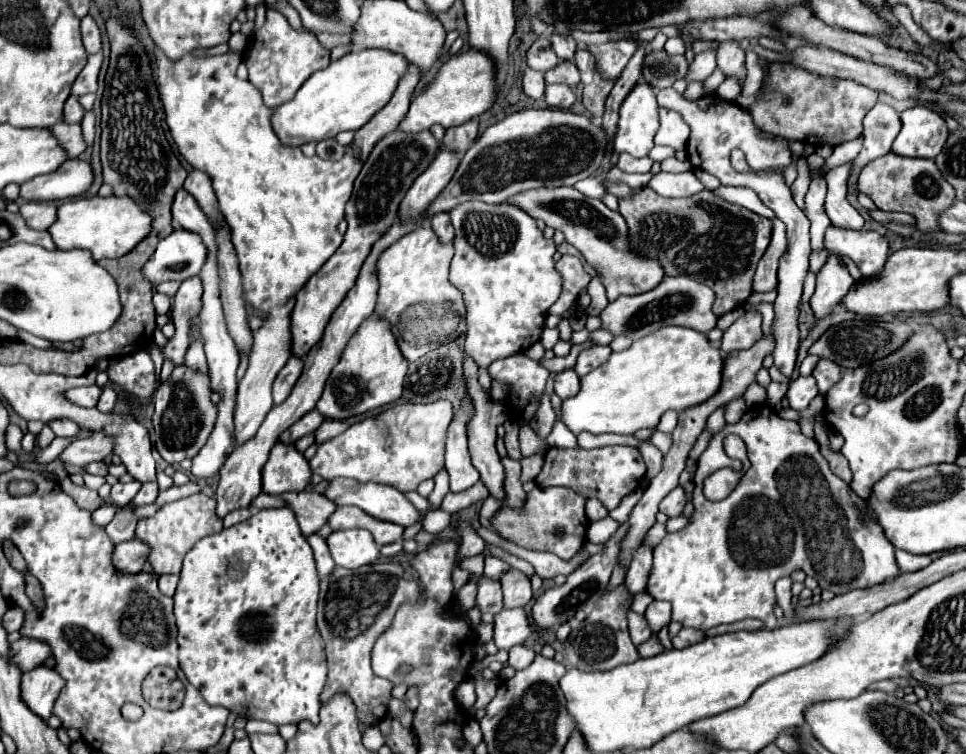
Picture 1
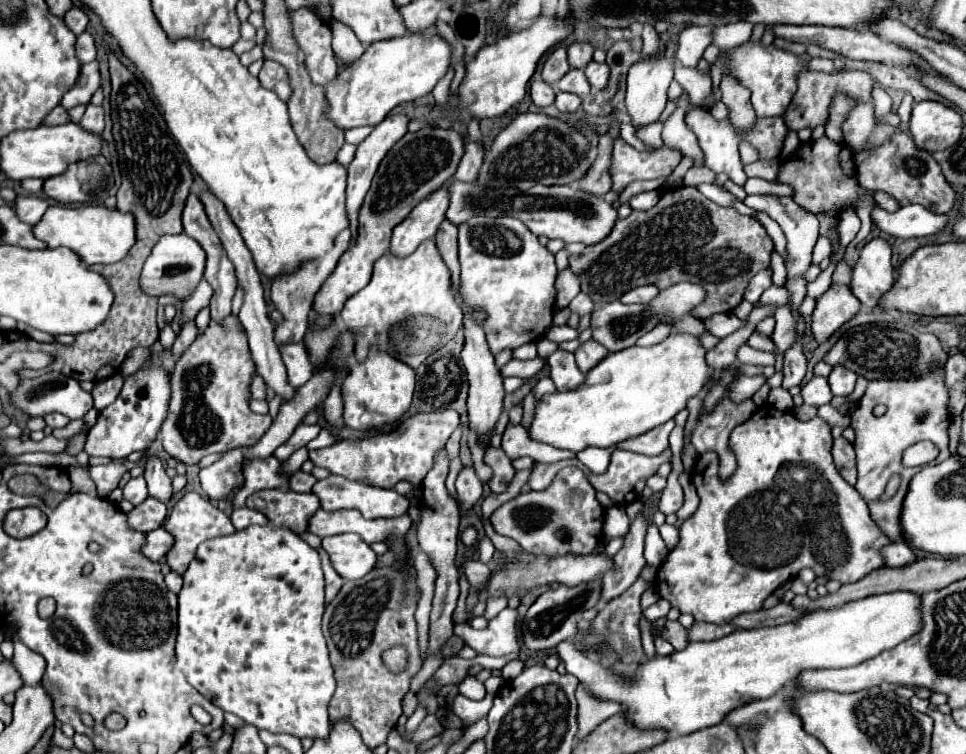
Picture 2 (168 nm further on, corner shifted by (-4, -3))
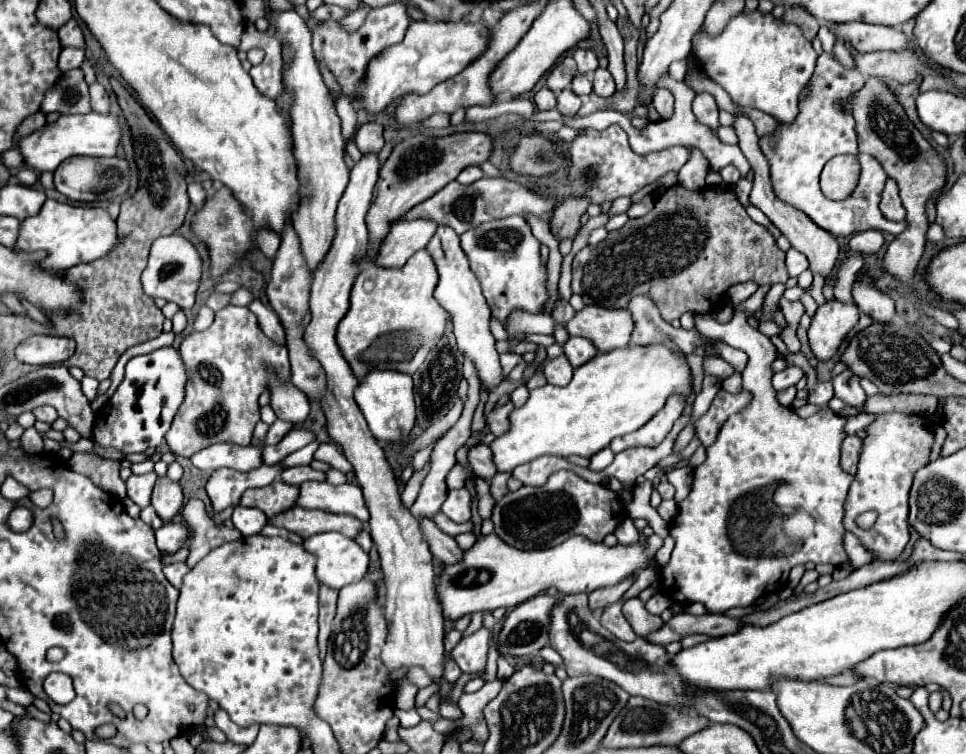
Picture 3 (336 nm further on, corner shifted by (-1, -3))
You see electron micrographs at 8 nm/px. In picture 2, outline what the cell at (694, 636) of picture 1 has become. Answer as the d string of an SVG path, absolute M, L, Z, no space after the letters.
M666 622L662 636L672 642L674 650L682 650L688 646L688 630L684 626L680 626L680 622Z

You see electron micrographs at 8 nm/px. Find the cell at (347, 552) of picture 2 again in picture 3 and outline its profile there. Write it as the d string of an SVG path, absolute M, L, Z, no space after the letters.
M321 532L303 540L303 548L317 558L315 575L319 584L341 590L367 574L369 556L361 546L335 532Z

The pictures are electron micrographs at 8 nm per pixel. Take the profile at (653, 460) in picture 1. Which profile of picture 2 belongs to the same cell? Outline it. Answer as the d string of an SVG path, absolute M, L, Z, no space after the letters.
M674 420L646 432L646 434L640 434L638 438L630 438L630 440L620 442L620 448L636 452L636 454L658 456L668 448L668 434L672 432L672 428L674 428Z

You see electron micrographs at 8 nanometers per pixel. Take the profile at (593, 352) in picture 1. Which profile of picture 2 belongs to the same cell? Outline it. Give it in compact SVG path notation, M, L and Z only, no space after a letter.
M588 340L588 342L584 342L576 352L574 352L574 356L576 356L576 364L578 364L578 368L580 368L580 372L588 372L588 370L592 370L600 360L604 360L606 356L608 356L608 350L602 346L602 344L598 344L598 342L594 342L594 340Z

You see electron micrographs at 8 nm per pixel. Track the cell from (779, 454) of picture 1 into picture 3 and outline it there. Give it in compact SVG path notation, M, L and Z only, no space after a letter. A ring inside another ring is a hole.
M695 314L695 328L697 328L705 338L709 338L709 340L719 338L719 340L727 342L729 346L747 352L749 364L747 364L747 368L743 370L743 388L745 388L747 392L751 392L753 398L751 398L751 402L749 402L743 410L739 410L737 414L729 416L727 422L721 426L719 434L717 434L717 440L707 448L707 460L705 460L699 468L695 468L695 472L693 472L693 486L691 486L689 496L687 496L685 500L677 502L677 516L675 516L673 522L671 522L671 536L673 536L673 540L675 540L675 548L673 548L673 552L671 552L669 564L661 570L661 578L659 578L659 580L661 580L661 590L663 590L673 602L679 602L679 604L683 604L683 602L701 602L701 604L705 604L711 612L727 612L729 608L735 608L735 606L747 608L747 606L751 606L757 598L775 592L775 590L777 590L777 582L787 582L789 570L791 570L793 566L797 566L797 564L807 564L807 562L825 564L825 562L827 562L827 564L833 564L833 566L841 566L841 564L849 562L849 558L847 558L847 554L845 554L845 550L843 550L843 534L845 534L845 528L843 528L843 514L845 514L845 508L843 508L843 504L845 504L845 496L847 496L849 484L853 482L853 476L847 474L847 472L841 468L841 464L839 464L839 460L841 460L841 442L843 442L845 436L847 436L847 434L845 434L847 418L843 418L843 416L835 414L831 408L823 406L817 414L813 414L811 418L805 418L805 420L803 420L803 418L799 418L791 408L781 406L781 404L777 402L777 392L775 392L775 388L771 386L771 378L773 378L773 374L775 374L775 372L771 370L771 364L773 364L773 360L779 356L779 352L777 352L777 348L773 346L773 342L771 342L767 336L763 336L759 330L755 330L755 328L751 328L751 326L747 324L747 316L745 316L745 314L735 314L733 320L731 320L731 322L725 322L725 324L717 322L711 314ZM765 488L773 488L773 504L777 504L777 506L765 506Z

